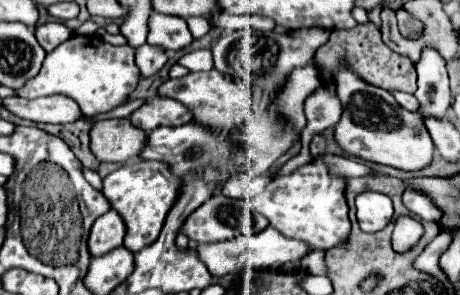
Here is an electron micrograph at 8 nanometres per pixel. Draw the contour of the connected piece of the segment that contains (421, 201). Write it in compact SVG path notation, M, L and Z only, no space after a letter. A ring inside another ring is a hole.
M407 188L403 192L403 204L417 216L421 216L423 220L433 220L433 212L435 212L435 206L433 202L429 200L429 196L425 196L423 192L417 192L417 190L411 190Z

